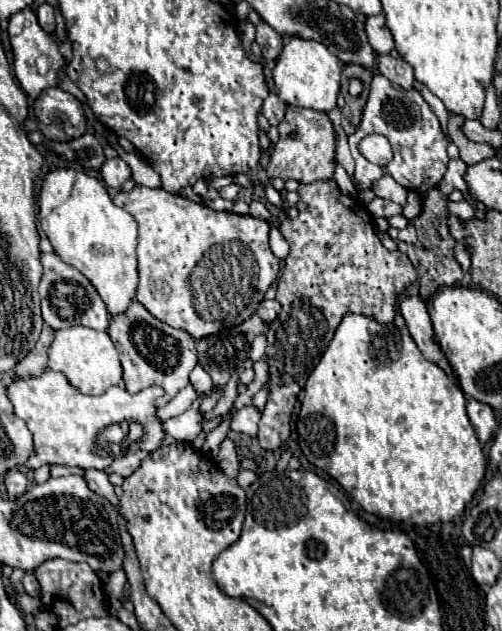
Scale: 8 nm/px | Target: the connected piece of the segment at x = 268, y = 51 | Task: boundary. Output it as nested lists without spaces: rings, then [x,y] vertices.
[[[261,21],[257,25],[257,37],[255,37],[255,41],[259,43],[265,61],[277,59],[279,51],[283,49],[283,37],[275,29],[271,29],[265,21]]]

